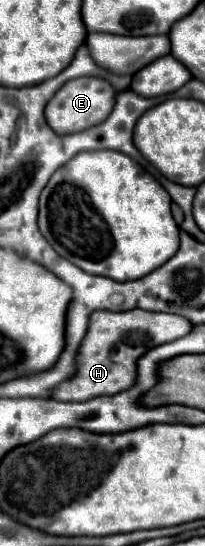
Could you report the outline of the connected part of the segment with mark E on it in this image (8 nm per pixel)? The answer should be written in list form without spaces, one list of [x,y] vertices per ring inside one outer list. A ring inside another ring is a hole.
[[[74,78],[68,80],[46,104],[46,122],[56,134],[72,134],[86,130],[88,126],[104,122],[104,118],[112,112],[112,102],[114,102],[114,88],[102,80],[102,78]]]

